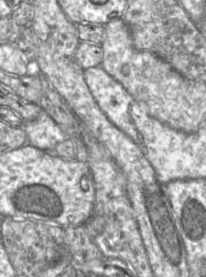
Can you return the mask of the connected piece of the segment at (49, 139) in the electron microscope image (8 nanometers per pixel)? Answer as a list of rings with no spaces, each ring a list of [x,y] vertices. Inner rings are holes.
[[[45,112],[32,121],[23,123],[27,144],[45,152],[53,152],[55,146],[67,138],[62,128]]]

